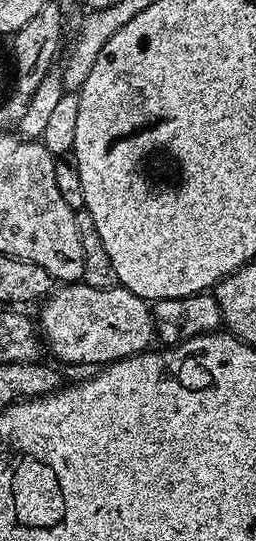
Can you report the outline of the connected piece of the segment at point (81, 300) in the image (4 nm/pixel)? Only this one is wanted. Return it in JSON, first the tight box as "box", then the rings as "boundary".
{"box":[37,281,156,365],"boundary":[[[76,281],[66,285],[59,285],[52,290],[51,294],[46,296],[42,300],[41,306],[43,308],[39,311],[39,319],[37,318],[37,327],[41,332],[42,342],[60,359],[63,363],[99,363],[95,365],[106,365],[108,363],[116,363],[118,359],[124,359],[130,355],[140,355],[143,351],[148,350],[152,346],[153,340],[156,338],[155,334],[155,318],[153,316],[152,308],[149,306],[148,300],[137,297],[129,289],[120,287],[118,285],[114,287],[106,287],[105,289],[97,289],[96,287],[90,287],[88,283],[82,281]]]}

